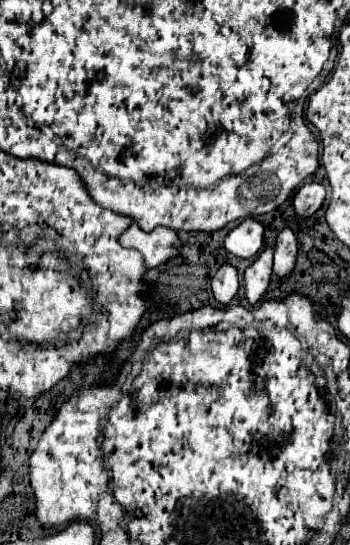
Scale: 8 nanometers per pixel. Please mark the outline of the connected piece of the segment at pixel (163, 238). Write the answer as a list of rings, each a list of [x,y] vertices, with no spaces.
[[[130,224],[118,240],[122,246],[138,250],[144,256],[144,264],[148,268],[160,266],[168,258],[176,256],[180,248],[178,234],[166,226],[158,226],[152,232],[144,232],[136,224]]]

